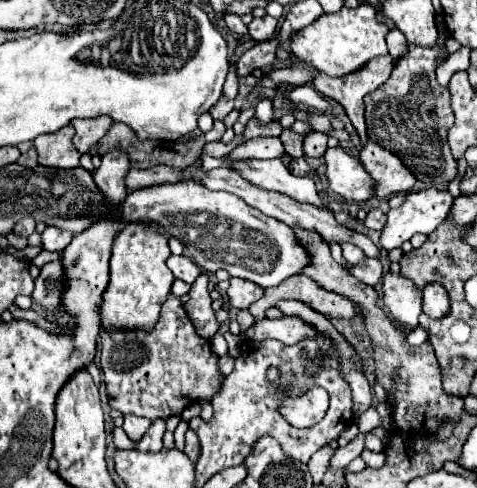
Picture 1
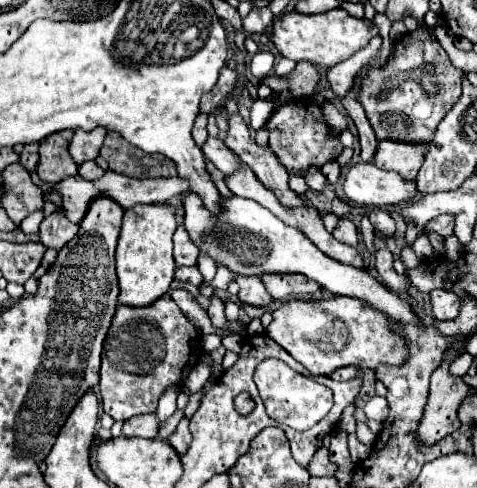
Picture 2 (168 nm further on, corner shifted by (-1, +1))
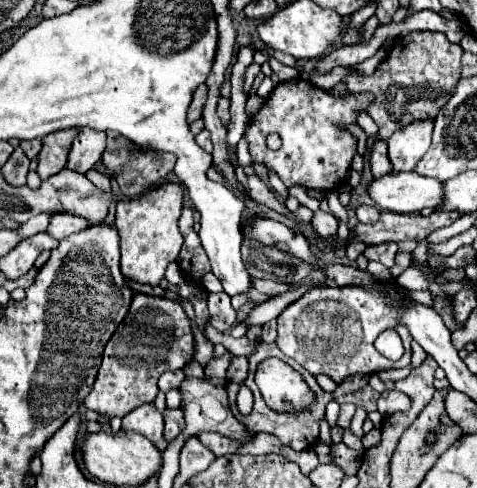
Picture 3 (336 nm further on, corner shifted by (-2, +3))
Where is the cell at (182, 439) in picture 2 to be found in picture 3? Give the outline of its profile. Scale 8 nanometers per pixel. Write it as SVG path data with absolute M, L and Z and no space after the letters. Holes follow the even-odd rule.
M165 409L163 411L165 417L165 441L173 441L183 429L185 429L185 421L181 417L181 409Z

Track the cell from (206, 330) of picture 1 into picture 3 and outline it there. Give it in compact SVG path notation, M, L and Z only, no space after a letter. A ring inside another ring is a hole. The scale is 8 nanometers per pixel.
M217 293L217 295L209 295L207 299L209 303L209 313L211 313L211 325L225 333L235 325L235 309L231 307L231 297L227 293Z

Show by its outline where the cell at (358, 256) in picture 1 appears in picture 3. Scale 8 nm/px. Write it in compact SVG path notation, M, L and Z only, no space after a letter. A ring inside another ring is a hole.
M315 211L313 219L311 219L311 225L315 227L315 231L321 235L321 237L331 237L337 233L337 219L331 215L331 213L325 213L325 211Z

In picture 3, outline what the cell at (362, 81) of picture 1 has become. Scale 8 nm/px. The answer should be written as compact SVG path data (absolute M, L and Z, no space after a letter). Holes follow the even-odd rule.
M385 141L375 143L375 147L371 151L371 171L373 171L373 177L383 177L387 173L393 173L393 165L389 161Z

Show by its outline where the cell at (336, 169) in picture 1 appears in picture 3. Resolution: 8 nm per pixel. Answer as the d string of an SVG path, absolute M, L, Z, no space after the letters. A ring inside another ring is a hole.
M415 171L391 173L373 179L369 185L371 199L393 213L419 213L421 209L437 209L445 197L445 183L435 177L423 177Z

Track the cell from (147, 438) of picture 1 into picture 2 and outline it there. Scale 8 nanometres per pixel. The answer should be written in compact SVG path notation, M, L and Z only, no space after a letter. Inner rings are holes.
M168 391L162 395L160 403L158 403L158 409L156 409L156 417L160 421L160 425L172 417L172 413L176 411L176 397L178 397L178 391Z

